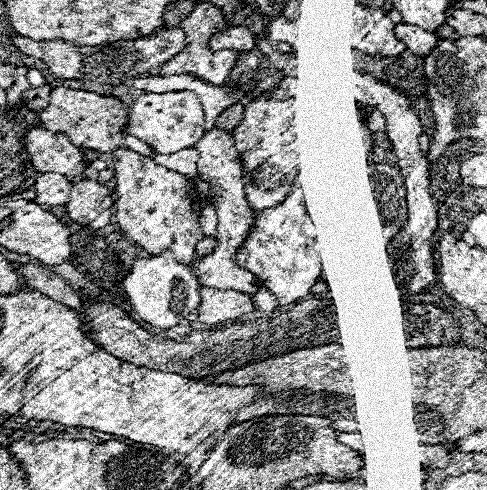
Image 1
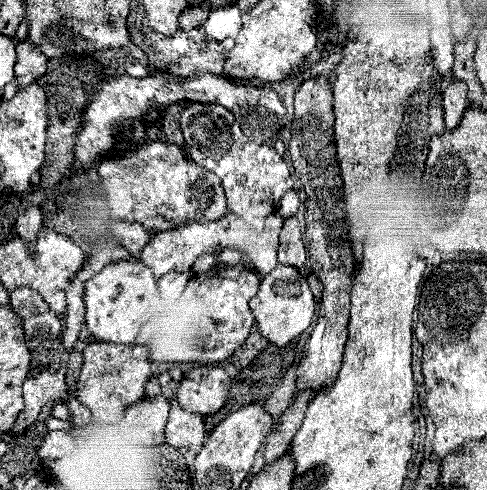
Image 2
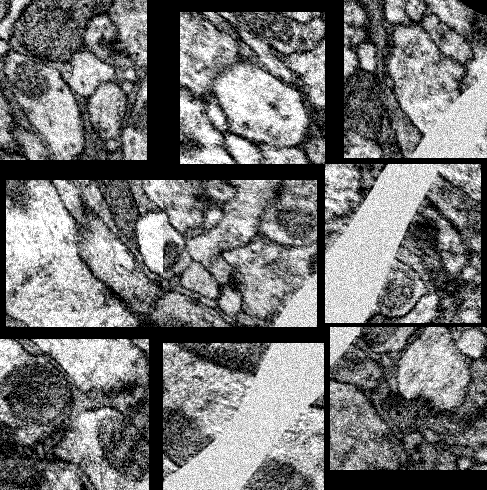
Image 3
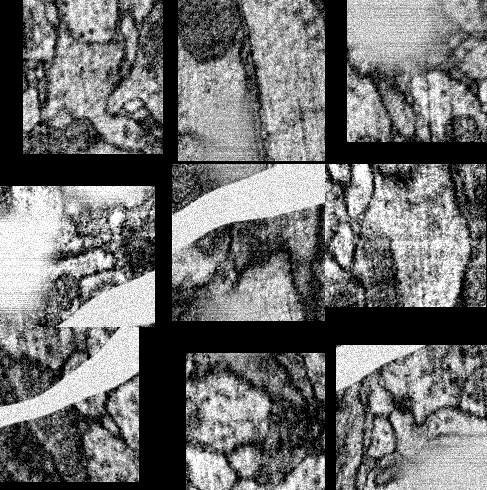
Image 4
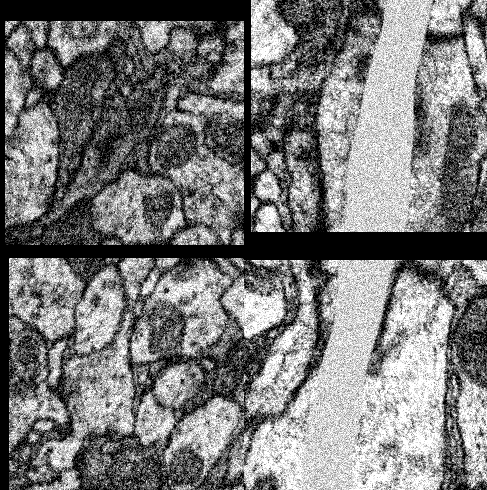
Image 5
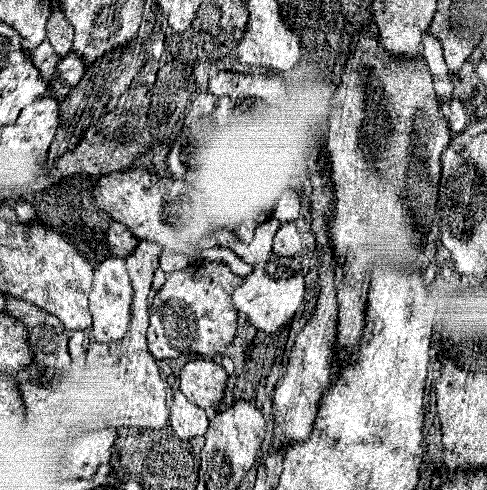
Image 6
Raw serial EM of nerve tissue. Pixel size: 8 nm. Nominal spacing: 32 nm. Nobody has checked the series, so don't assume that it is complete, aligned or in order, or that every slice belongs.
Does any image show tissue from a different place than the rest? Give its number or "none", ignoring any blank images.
none

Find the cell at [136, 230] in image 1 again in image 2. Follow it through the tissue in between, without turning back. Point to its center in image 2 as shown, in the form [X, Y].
[212, 318]

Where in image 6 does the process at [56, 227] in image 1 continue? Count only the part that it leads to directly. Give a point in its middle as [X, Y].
[232, 443]

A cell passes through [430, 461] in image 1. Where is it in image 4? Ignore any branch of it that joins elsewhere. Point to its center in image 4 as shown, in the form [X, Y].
[344, 242]

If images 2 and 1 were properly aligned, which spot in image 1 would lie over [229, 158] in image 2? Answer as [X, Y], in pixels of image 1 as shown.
[302, 217]

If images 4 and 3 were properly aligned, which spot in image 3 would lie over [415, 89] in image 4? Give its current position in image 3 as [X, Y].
[61, 154]

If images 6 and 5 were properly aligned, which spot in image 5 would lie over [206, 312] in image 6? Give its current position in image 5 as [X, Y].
[194, 313]

